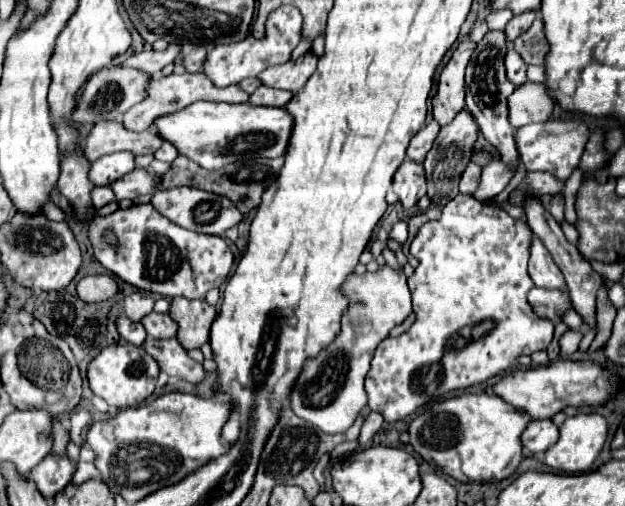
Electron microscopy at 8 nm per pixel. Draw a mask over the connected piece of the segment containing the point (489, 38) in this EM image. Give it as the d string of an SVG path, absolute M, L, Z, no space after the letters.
M489 32L477 44L477 50L473 52L473 58L465 74L465 92L467 92L465 102L467 102L467 110L479 124L487 142L493 144L501 152L501 160L511 166L517 166L517 148L513 140L515 130L511 128L507 120L507 96L515 90L515 86L505 76L505 66L503 66L505 52L507 52L507 40L503 32Z

